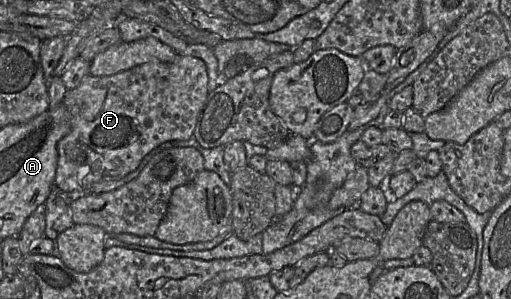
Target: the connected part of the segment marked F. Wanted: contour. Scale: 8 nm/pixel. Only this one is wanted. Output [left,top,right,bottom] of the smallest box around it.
[55,55,208,197]

